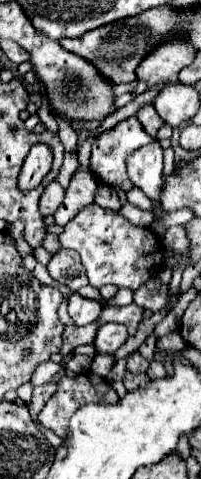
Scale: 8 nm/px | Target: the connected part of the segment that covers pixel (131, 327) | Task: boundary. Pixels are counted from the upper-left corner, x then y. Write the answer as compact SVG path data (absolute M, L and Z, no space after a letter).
M132 302L132 304L126 306L116 306L116 308L104 308L102 314L98 316L100 324L106 324L106 322L120 322L128 328L130 336L136 332L138 328L138 322L142 320L142 308Z

